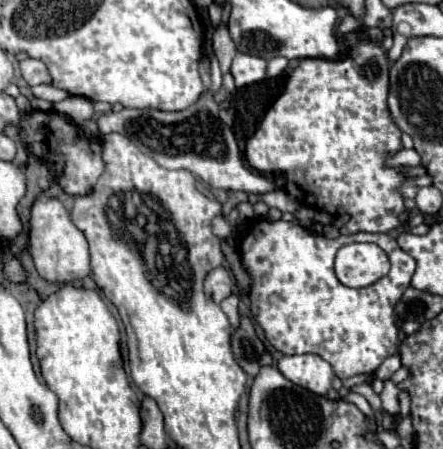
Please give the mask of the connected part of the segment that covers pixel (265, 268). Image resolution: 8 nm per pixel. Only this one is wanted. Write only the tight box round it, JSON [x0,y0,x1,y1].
[239,220,415,380]

